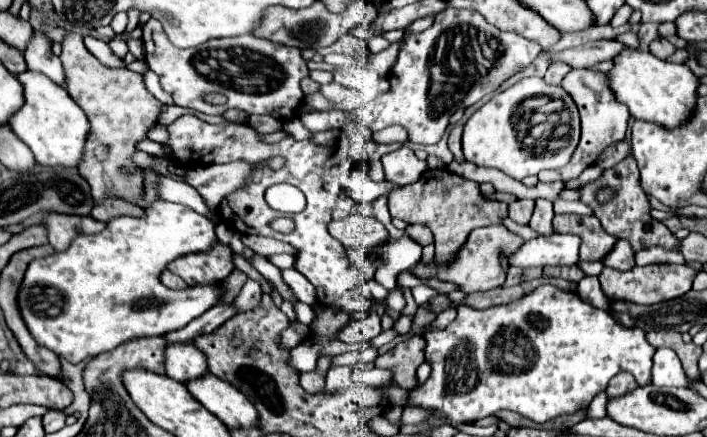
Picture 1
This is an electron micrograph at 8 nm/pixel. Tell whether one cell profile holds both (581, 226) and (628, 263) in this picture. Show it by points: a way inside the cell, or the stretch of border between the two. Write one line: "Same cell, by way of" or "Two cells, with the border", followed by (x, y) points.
Two cells, with the border (602, 262), (603, 259), (607, 257), (609, 253), (611, 253), (613, 247), (615, 247), (618, 240)

